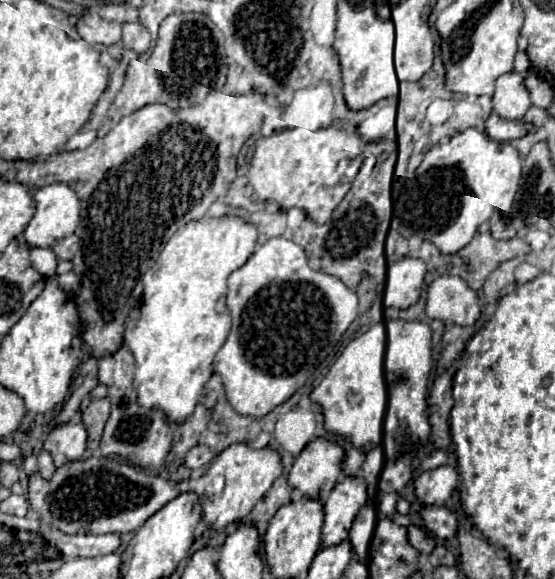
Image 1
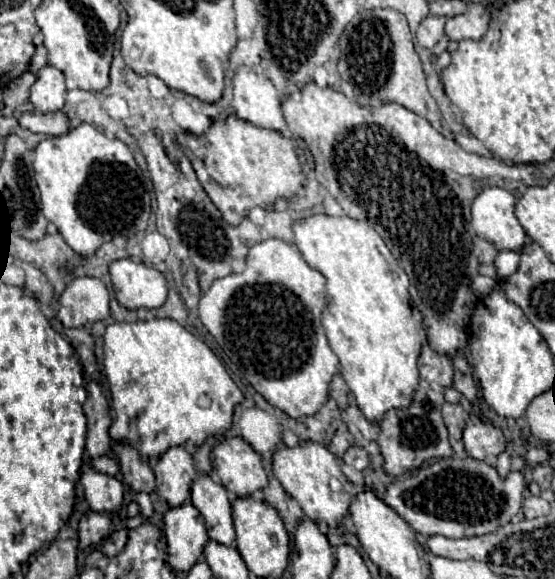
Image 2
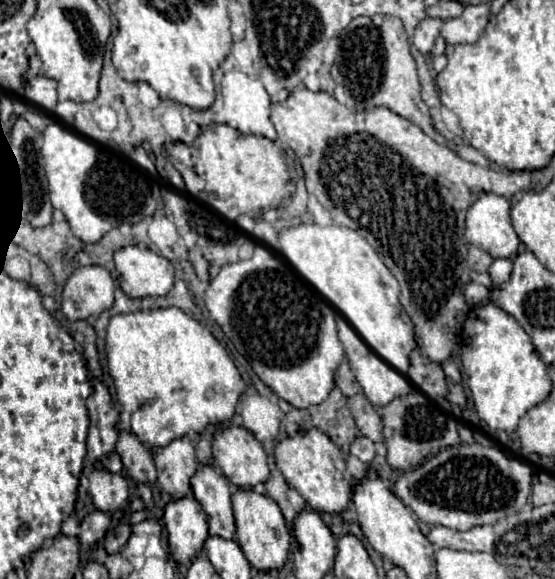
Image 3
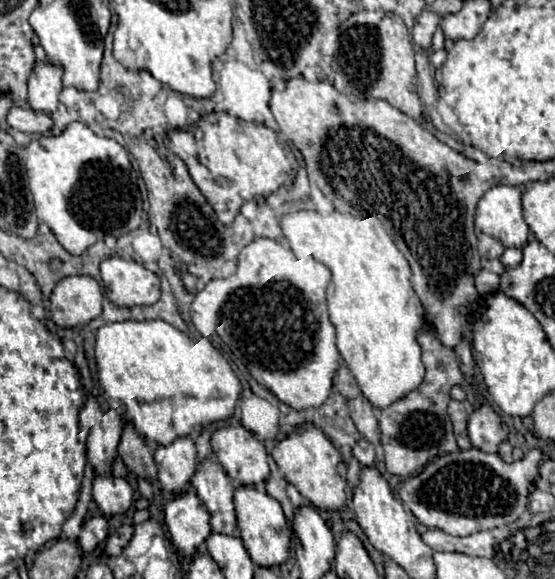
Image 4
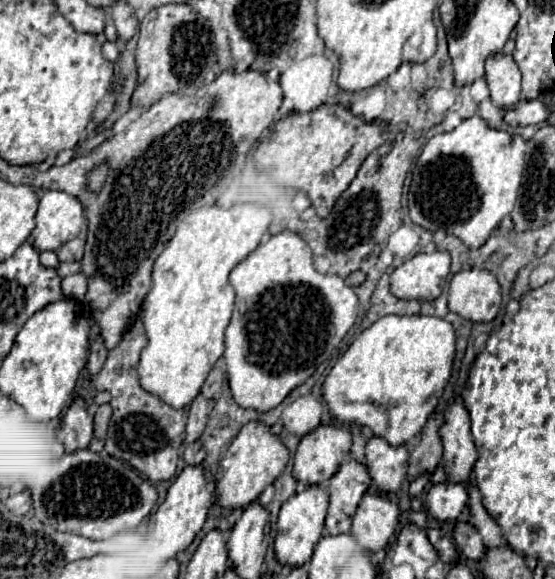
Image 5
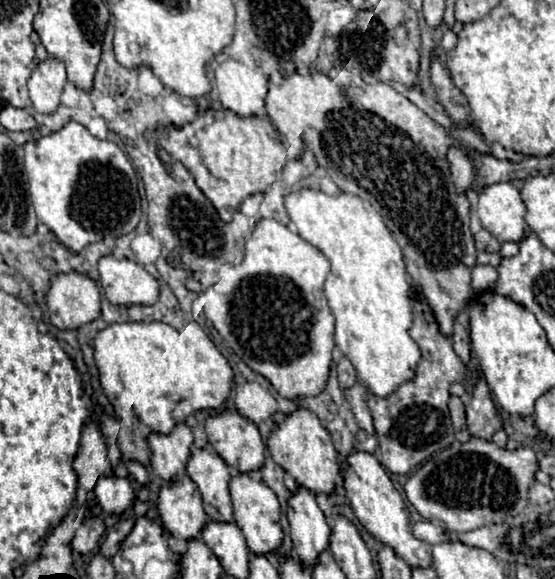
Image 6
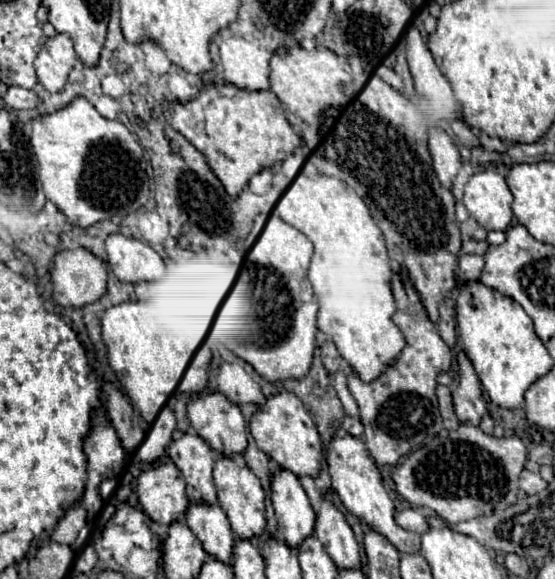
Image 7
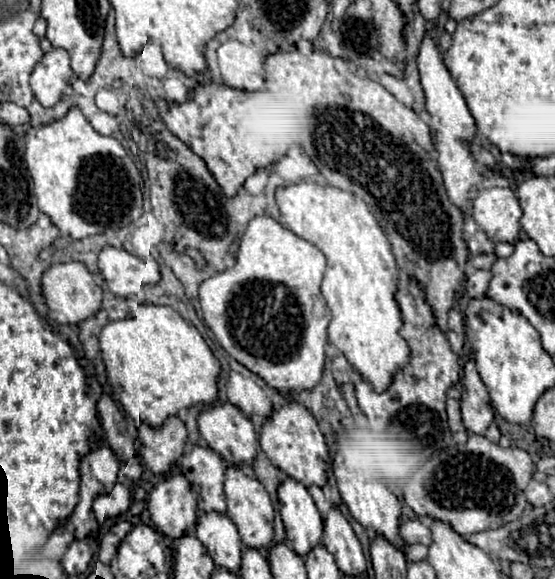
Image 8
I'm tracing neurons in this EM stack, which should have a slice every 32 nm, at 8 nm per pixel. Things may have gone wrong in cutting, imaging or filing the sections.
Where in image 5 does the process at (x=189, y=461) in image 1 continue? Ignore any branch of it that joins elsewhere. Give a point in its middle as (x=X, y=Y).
(x=193, y=454)

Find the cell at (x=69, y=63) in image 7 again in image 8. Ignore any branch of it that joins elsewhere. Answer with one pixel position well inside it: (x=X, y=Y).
(x=49, y=78)

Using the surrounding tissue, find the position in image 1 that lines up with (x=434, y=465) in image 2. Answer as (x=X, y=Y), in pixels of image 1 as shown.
(x=117, y=462)

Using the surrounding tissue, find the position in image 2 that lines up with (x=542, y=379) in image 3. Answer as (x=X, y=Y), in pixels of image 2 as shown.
(x=549, y=369)

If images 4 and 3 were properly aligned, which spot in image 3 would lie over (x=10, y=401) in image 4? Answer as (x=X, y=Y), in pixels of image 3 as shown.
(x=19, y=393)

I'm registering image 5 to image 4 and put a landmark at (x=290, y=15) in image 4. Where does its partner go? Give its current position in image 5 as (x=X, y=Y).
(x=258, y=11)

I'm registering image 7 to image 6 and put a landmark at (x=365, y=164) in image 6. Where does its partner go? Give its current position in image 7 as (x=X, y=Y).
(x=348, y=151)

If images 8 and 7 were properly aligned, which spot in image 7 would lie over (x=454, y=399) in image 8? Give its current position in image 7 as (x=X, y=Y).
(x=445, y=385)

